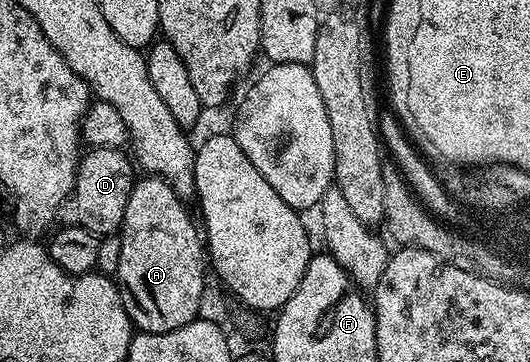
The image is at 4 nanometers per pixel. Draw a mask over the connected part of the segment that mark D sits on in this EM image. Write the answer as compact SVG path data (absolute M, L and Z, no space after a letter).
M96 147L87 152L79 160L74 182L72 204L78 214L76 223L99 237L113 235L122 230L124 209L128 209L128 197L136 182L136 167L131 156L116 147Z

